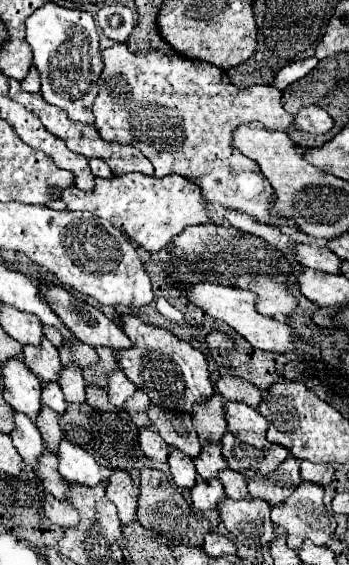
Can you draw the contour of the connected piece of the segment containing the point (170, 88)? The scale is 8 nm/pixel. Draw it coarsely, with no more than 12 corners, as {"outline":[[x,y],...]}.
{"outline":[[101,52],[105,140],[157,178],[277,228],[275,192],[233,146],[241,124],[327,134],[317,104],[231,84],[209,62]]}

